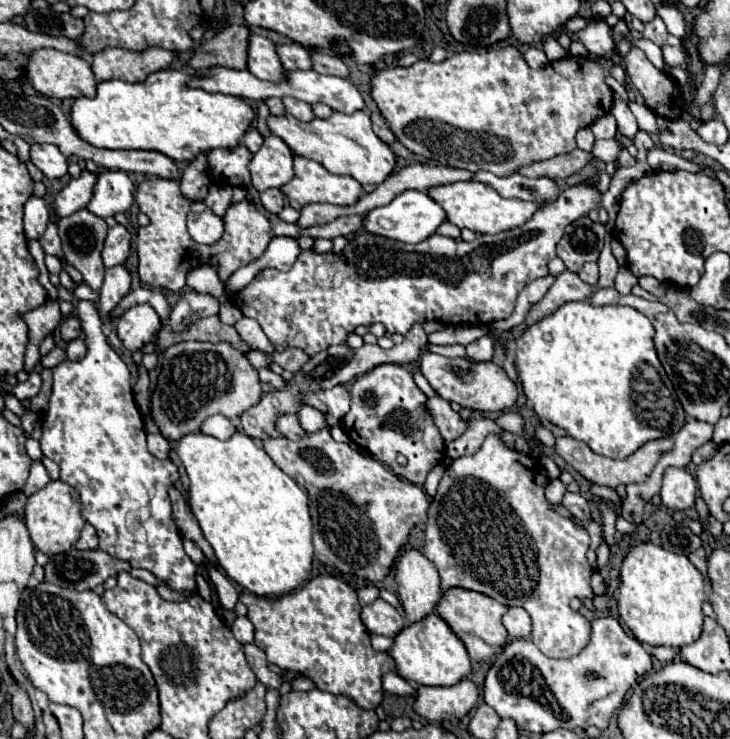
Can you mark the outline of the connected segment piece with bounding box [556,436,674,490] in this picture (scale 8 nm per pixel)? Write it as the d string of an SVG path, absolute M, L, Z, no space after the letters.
M564 436L564 438L556 440L556 452L566 460L566 464L570 464L574 470L578 470L586 480L590 480L594 484L600 484L600 486L608 486L612 490L616 490L618 484L628 486L628 484L642 484L642 482L646 482L646 478L654 470L656 462L660 460L660 456L670 452L672 448L674 448L672 436L664 436L664 438L658 438L658 440L646 442L632 456L628 456L624 460L612 460L612 458L606 458L606 456L600 456L600 454L592 452L588 448L588 444L582 442L582 440L574 440L570 436Z

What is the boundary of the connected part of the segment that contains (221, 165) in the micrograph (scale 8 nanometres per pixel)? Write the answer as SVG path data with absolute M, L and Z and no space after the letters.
M240 144L236 148L216 148L208 152L208 162L212 168L212 176L218 184L230 184L246 188L250 186L250 172L248 162L252 158L252 152Z

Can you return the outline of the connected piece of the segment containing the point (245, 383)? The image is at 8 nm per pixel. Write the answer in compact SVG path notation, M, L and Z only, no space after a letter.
M180 342L168 346L162 358L162 372L152 394L152 418L156 420L160 434L170 442L180 440L184 434L198 432L208 416L222 414L234 420L262 396L256 370L246 362L242 352L226 342Z

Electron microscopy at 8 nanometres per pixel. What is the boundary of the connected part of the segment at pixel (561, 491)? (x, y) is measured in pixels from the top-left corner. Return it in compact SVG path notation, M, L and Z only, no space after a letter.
M549 479L548 486L545 490L545 496L550 503L561 506L561 500L566 491L566 485L560 482L559 479Z

